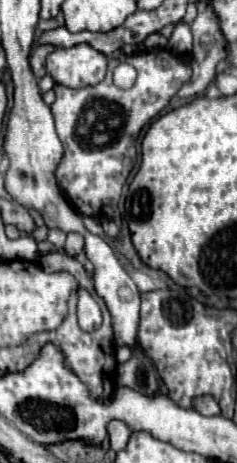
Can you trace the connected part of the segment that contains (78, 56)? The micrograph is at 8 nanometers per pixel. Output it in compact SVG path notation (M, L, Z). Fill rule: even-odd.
M76 44L70 48L56 48L46 58L46 70L56 84L82 88L102 82L108 58L90 44Z

